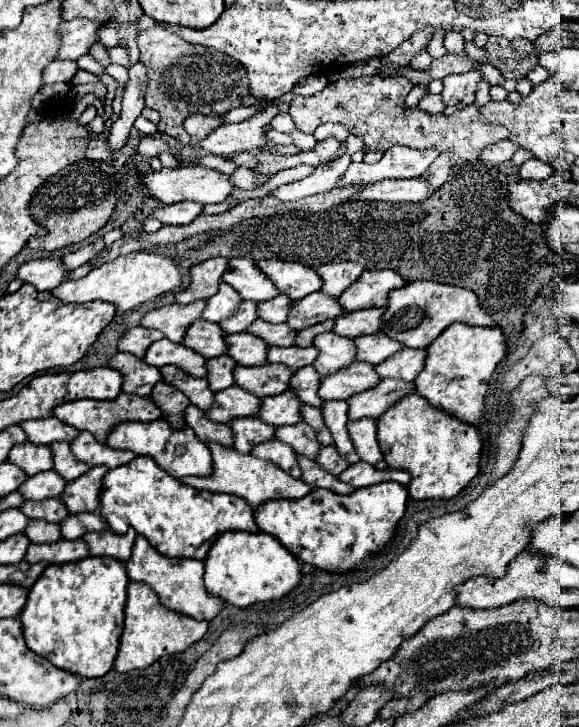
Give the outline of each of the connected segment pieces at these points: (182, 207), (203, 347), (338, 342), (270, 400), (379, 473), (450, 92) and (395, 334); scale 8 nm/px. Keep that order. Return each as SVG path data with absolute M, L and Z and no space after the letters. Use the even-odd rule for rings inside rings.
M180 202L172 206L162 206L154 210L154 218L162 220L164 224L190 224L194 218L198 218L204 210L204 204L200 202Z
M196 320L192 324L192 328L186 330L186 336L184 336L182 344L188 346L190 350L202 354L204 358L216 358L216 356L226 354L224 332L214 322Z
M334 332L318 334L314 338L312 346L316 346L320 350L320 354L312 366L316 368L316 372L322 378L330 376L332 372L338 372L340 368L346 368L348 364L352 364L356 360L354 358L356 348L352 348L352 340L336 336Z
M286 390L278 396L266 396L260 400L258 418L266 424L272 422L300 422L300 400L296 400L296 394L292 390Z
M358 462L348 466L340 476L342 482L352 484L354 488L364 488L364 486L372 486L372 484L380 484L380 482L398 482L402 486L408 486L410 476L404 470L378 470L374 466L370 466L368 462Z
M470 70L470 72L464 72L464 74L446 76L446 78L442 80L442 82L444 82L444 90L442 90L442 100L444 100L444 104L446 104L446 106L454 106L454 104L458 104L464 96L474 94L480 78L482 78L482 76L480 76L478 70Z
M414 280L388 294L388 306L380 332L408 348L428 348L452 322L464 322L470 326L496 326L492 318L480 308L476 294L466 288L446 286L430 280Z

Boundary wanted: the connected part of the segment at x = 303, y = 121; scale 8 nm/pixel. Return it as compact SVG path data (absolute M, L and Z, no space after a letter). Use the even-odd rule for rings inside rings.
M366 76L366 78L352 78L352 80L338 80L326 86L322 92L314 96L296 96L290 102L288 114L296 122L296 126L306 132L314 134L320 124L336 122L350 128L350 134L362 138L364 150L388 150L394 144L402 144L408 148L432 148L438 152L450 152L450 164L464 164L478 158L480 150L492 146L508 136L506 128L498 128L492 124L484 124L478 116L478 104L470 104L452 116L444 114L428 114L418 108L404 110L404 93L409 93L414 85L406 78L380 78L380 76Z

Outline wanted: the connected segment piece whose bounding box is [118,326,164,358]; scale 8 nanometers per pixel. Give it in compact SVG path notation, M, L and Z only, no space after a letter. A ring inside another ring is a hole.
M130 328L122 334L122 338L118 340L118 350L120 352L128 352L128 354L134 354L136 358L142 358L146 354L146 348L160 340L164 334L160 330L148 330L148 328Z

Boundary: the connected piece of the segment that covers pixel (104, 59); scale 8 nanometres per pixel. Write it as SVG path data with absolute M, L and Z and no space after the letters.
M94 42L94 44L92 44L92 48L88 50L88 54L90 54L98 64L102 64L102 66L108 66L108 64L110 64L108 50L106 50L106 46L102 46L100 42Z

